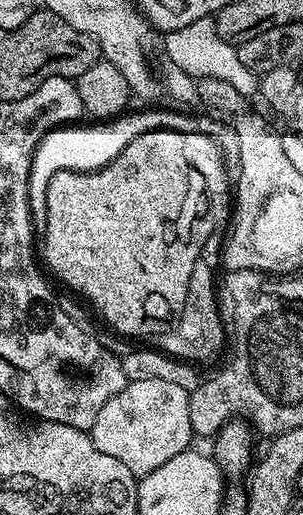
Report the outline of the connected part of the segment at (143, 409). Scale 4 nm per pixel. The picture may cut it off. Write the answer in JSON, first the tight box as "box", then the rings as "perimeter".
{"box":[89,378,195,475],"perimeter":[[[146,378],[123,384],[104,407],[89,429],[92,443],[104,455],[120,459],[135,475],[145,475],[159,469],[173,457],[191,448],[190,437],[195,436],[194,425],[189,419],[190,393],[173,383]]]}

